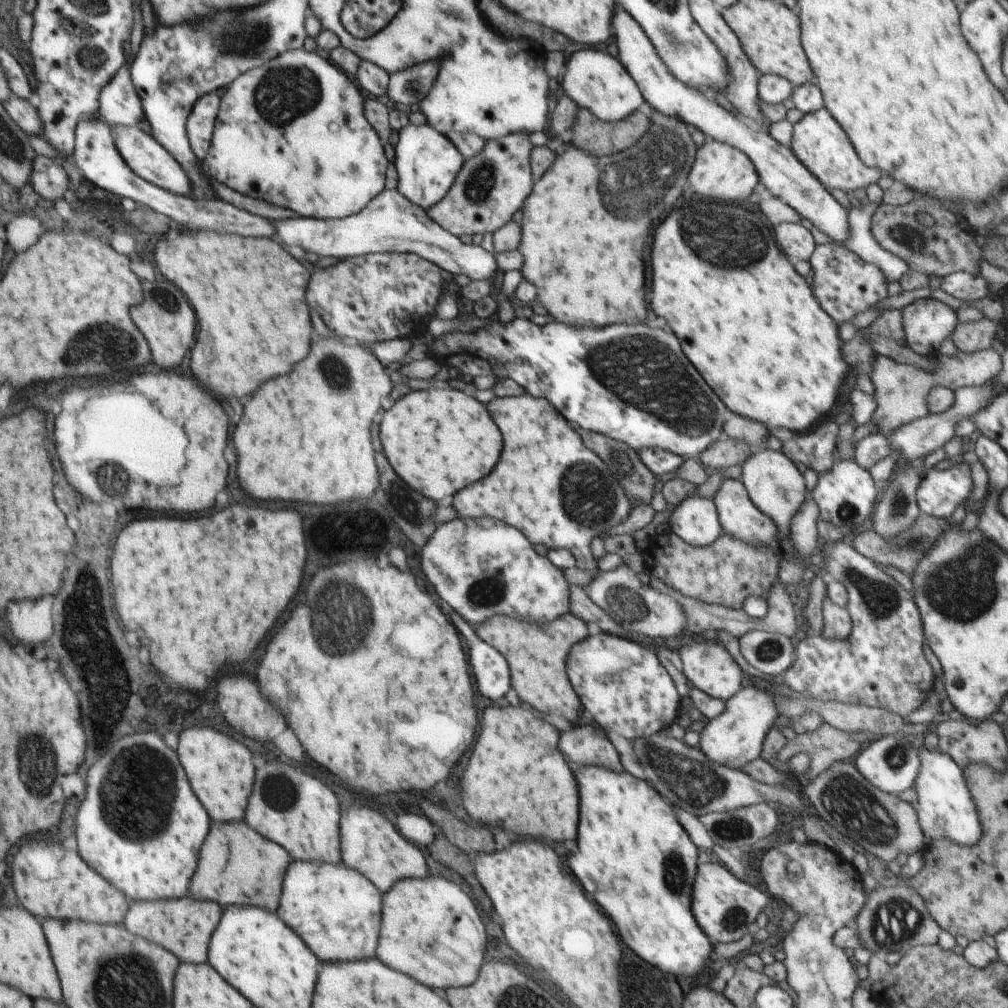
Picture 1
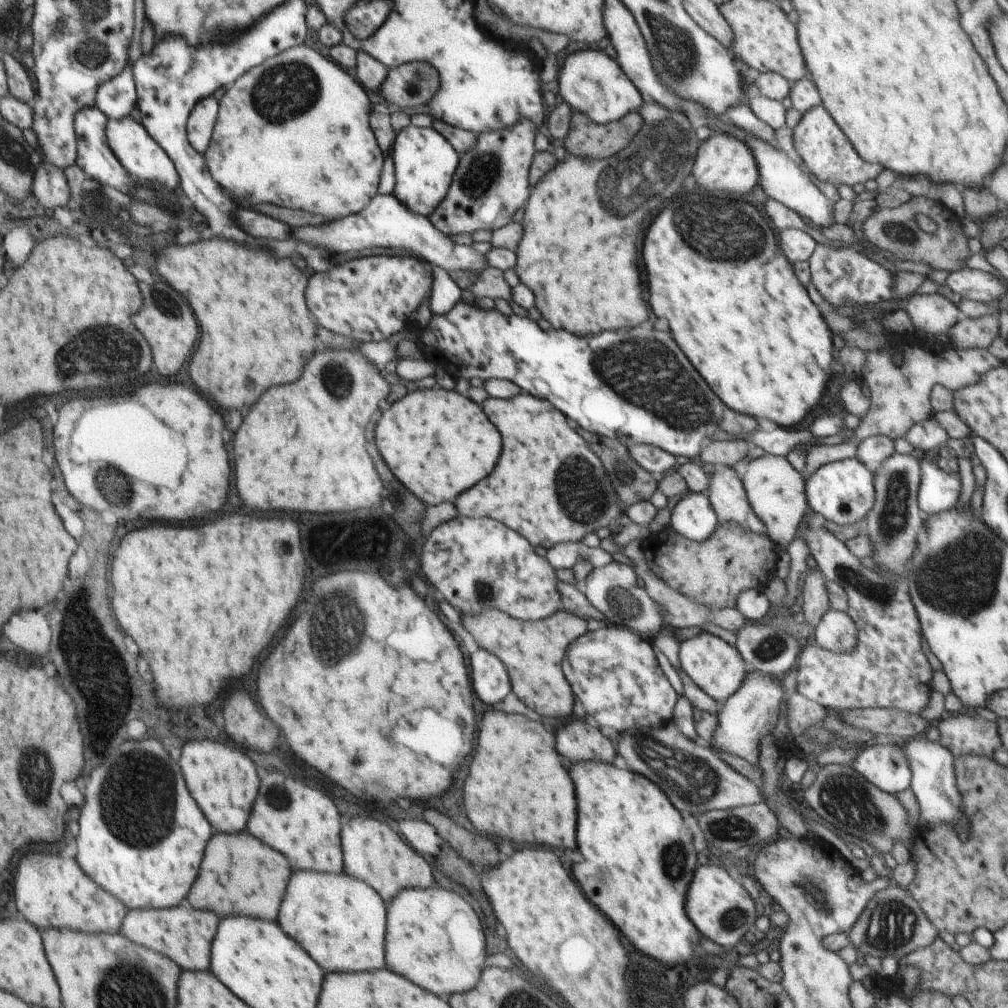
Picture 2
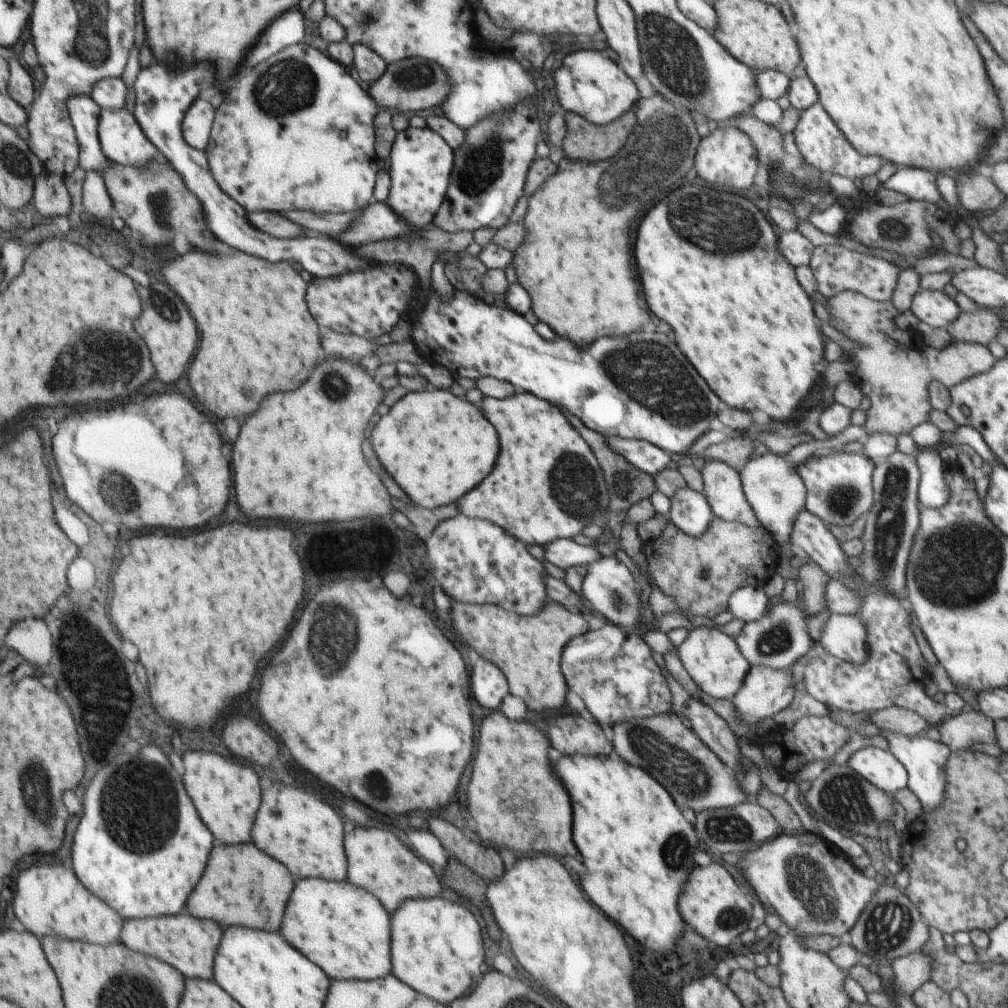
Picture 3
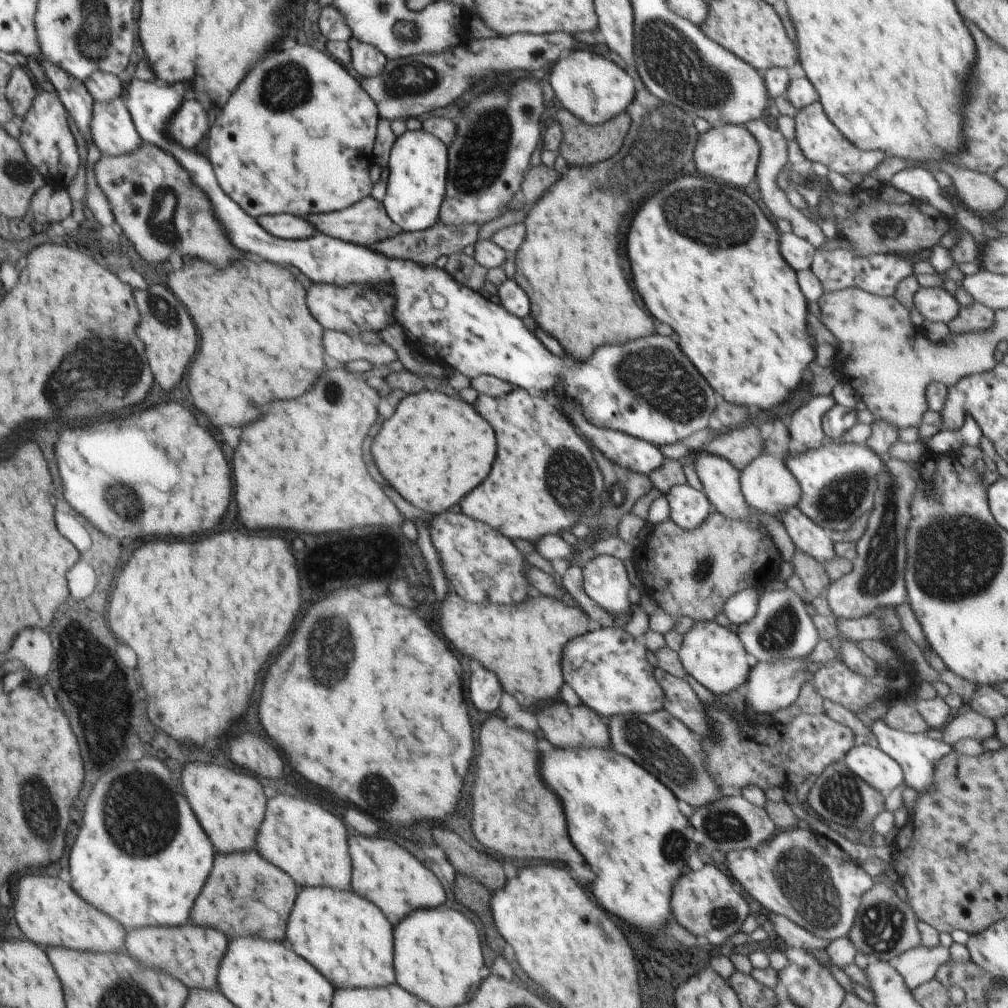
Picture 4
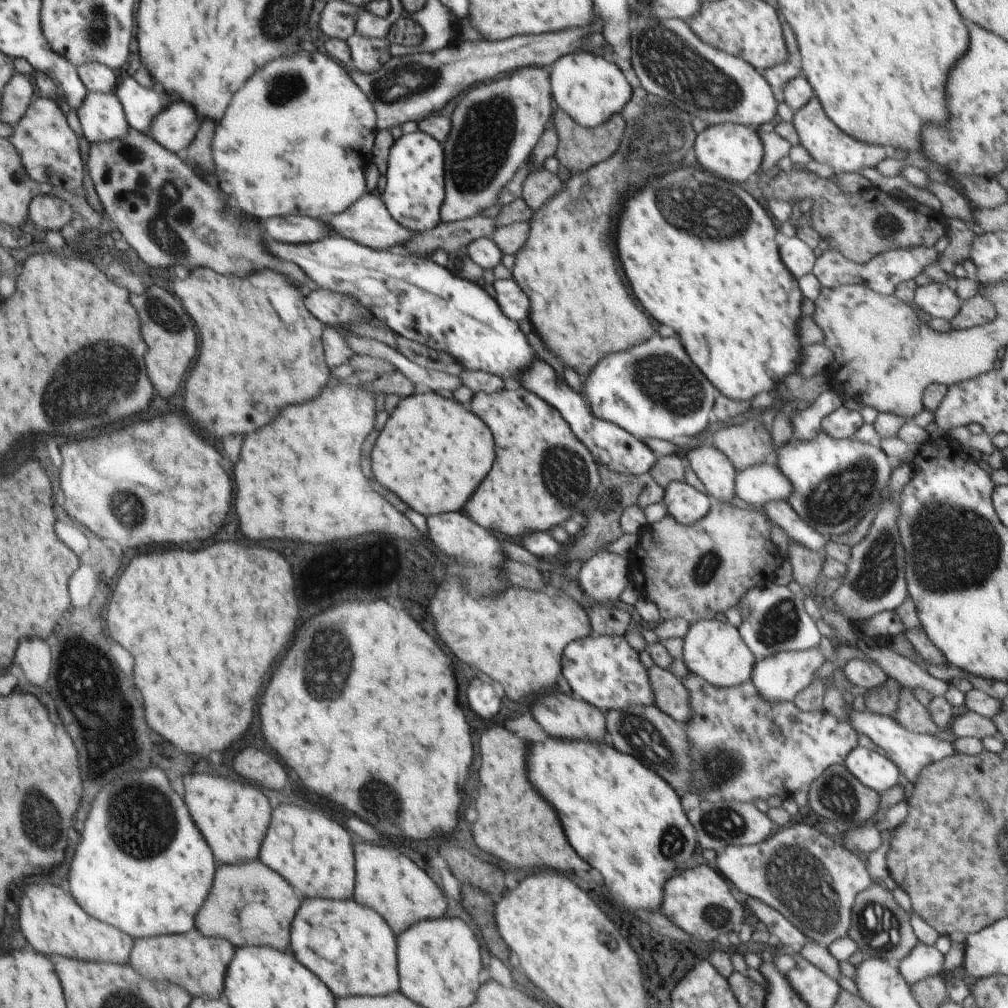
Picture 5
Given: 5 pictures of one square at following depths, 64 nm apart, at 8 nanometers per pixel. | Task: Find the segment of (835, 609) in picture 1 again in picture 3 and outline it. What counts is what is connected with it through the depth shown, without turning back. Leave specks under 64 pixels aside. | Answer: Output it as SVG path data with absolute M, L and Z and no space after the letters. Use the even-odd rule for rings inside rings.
M832 613L821 630L817 642L821 643L824 650L830 655L846 660L846 662L860 662L862 664L862 662L866 662L864 640L866 640L866 624L862 618Z

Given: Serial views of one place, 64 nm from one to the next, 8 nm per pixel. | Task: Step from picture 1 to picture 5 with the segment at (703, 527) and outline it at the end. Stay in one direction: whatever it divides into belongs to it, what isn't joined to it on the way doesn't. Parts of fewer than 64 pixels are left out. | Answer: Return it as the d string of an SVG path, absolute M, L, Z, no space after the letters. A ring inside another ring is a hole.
M672 482L665 490L663 502L669 516L678 524L692 526L709 514L712 499L686 482Z

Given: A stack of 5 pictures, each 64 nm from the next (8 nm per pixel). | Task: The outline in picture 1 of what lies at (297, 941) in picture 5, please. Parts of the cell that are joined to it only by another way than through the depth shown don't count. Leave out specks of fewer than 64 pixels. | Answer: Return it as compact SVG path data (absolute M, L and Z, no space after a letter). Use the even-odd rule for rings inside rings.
M292 861L283 878L278 906L278 918L282 918L292 930L298 930L300 938L322 962L354 962L358 958L376 958L376 946L382 924L382 894L370 879L343 862L335 865L318 861Z

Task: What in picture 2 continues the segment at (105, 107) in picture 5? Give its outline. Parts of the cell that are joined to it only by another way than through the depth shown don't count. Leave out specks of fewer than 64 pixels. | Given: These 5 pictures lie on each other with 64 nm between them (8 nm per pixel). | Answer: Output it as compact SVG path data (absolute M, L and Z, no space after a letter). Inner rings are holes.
M132 117L123 119L108 119L105 126L105 136L108 138L108 144L118 160L122 162L124 168L130 175L136 174L137 178L144 181L158 181L167 189L176 190L180 188L178 174L174 163L168 158L168 155L158 143L147 133L142 124L136 122Z

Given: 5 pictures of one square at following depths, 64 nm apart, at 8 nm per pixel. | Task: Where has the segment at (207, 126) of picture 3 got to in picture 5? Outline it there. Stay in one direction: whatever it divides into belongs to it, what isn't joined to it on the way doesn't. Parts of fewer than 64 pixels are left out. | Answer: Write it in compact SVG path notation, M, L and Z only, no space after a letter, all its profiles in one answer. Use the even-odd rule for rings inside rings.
M176 100L170 110L154 121L152 130L154 134L150 134L151 139L178 155L178 152L188 148L188 144L193 144L194 134L198 130L198 116L188 104Z

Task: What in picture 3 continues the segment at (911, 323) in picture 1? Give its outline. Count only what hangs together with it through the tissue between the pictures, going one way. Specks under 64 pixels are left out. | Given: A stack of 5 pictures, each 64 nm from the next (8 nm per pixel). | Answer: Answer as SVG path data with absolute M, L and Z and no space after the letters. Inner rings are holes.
M931 288L928 290L922 289L914 296L910 310L912 310L912 314L914 314L915 318L918 318L918 322L924 322L934 328L947 327L948 324L954 322L962 312L955 300L952 300L944 291L933 292Z

